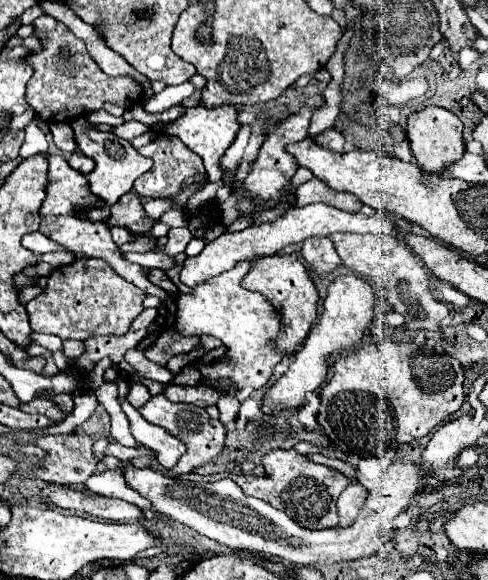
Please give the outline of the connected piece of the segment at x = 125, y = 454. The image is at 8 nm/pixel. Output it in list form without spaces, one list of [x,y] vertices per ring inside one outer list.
[[[118,442],[111,443],[107,446],[106,455],[112,455],[118,460],[129,463],[132,458],[143,456],[144,454],[150,454],[150,451],[145,448],[130,448],[121,445]]]

